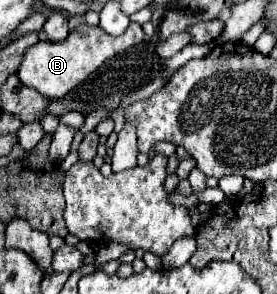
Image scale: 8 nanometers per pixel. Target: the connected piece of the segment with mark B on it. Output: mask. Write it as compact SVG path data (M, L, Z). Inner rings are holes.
M130 24L122 36L110 36L100 26L86 26L72 30L68 38L60 44L54 42L38 42L34 44L22 60L22 68L18 70L18 78L30 86L36 88L42 96L56 100L66 96L72 88L82 84L96 68L100 68L106 60L116 56L118 52L124 52L126 48L132 48L144 40L144 32L140 24Z

